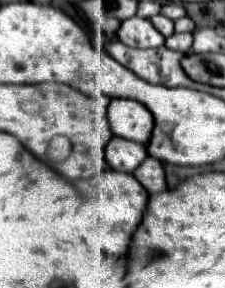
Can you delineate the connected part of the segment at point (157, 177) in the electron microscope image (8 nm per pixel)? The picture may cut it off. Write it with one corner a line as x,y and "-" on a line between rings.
144,159
144,163
134,171
134,177
146,187
150,195
166,191
166,177
164,177
164,165
158,159

